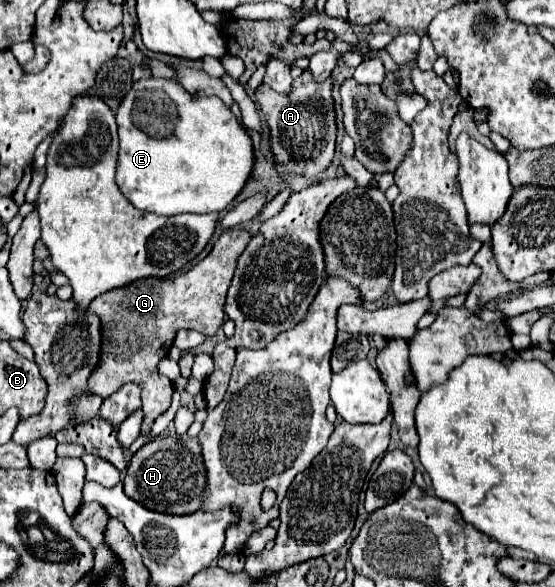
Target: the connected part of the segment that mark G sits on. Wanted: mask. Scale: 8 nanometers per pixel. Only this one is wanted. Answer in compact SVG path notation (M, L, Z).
M225 230L213 246L213 250L189 272L175 278L151 276L135 280L127 286L113 288L97 296L89 304L89 308L101 316L103 324L101 364L97 366L97 370L93 370L89 378L89 388L93 394L109 398L113 392L117 392L117 388L121 388L127 382L141 384L142 411L145 412L141 434L147 434L155 418L171 406L173 384L169 378L157 374L159 360L167 356L177 330L205 330L209 332L209 338L215 336L215 332L223 324L225 294L235 272L237 256L241 256L249 240L251 234L247 230Z

